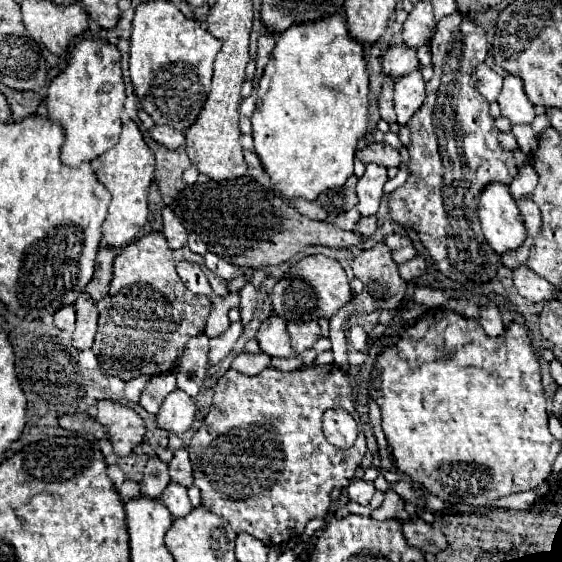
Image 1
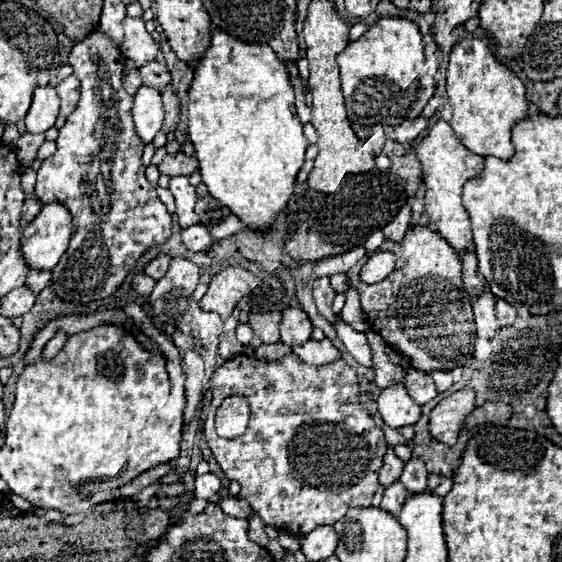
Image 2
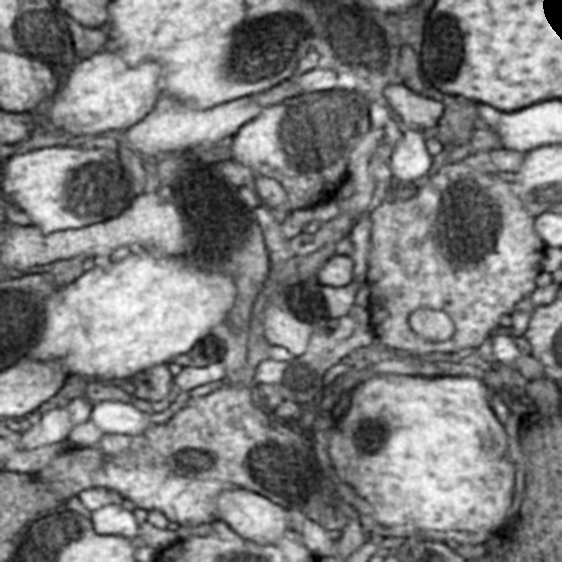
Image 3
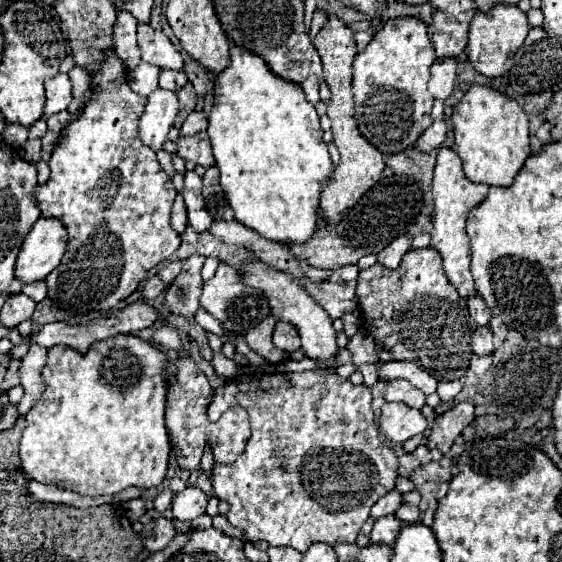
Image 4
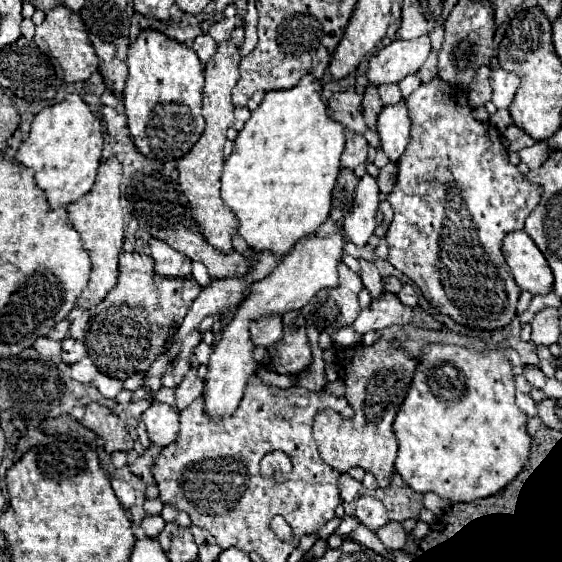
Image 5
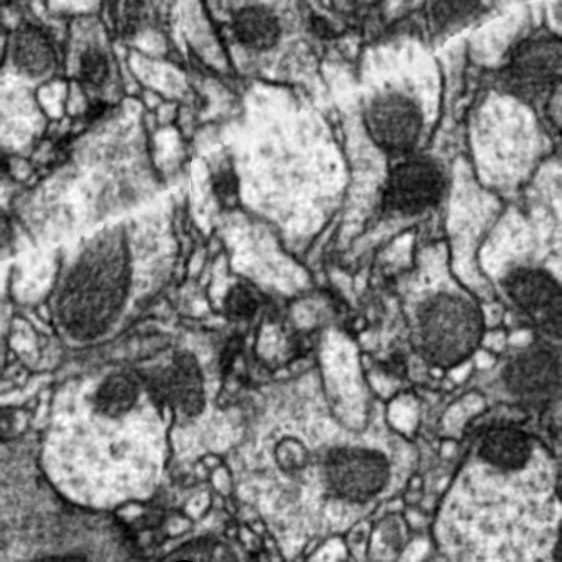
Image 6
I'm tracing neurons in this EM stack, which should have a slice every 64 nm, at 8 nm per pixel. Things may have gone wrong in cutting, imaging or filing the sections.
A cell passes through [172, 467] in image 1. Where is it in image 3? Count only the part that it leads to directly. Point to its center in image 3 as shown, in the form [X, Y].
[482, 161]

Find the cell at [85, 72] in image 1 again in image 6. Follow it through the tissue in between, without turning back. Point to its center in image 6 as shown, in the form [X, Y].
[505, 139]

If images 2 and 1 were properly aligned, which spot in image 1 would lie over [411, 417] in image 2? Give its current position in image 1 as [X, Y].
[158, 427]

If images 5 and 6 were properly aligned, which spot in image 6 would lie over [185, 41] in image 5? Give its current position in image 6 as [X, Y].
[372, 33]

